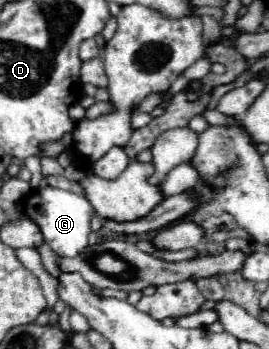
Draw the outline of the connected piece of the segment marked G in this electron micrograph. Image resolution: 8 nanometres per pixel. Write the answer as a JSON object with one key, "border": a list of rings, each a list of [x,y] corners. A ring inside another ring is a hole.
{"border":[[[54,187],[36,189],[24,203],[24,215],[40,227],[44,241],[52,247],[56,255],[76,257],[78,253],[82,253],[82,249],[86,249],[90,235],[90,219],[94,217],[94,209],[84,195],[76,195]]]}

